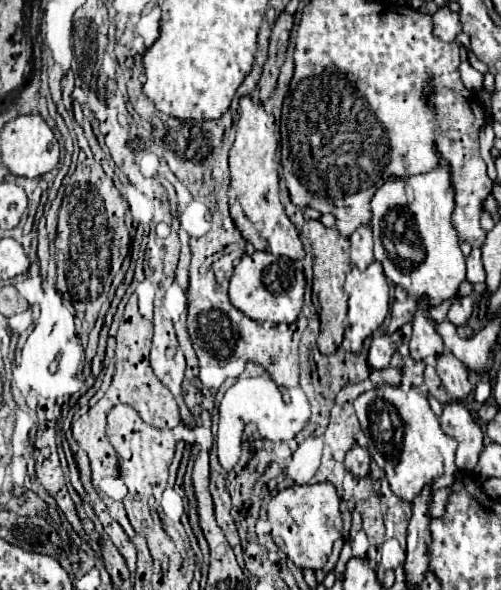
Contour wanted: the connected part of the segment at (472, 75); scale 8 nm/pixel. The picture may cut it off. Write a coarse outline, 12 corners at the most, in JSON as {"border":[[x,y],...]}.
{"border":[[460,45],[460,75],[472,92],[482,90],[484,76],[468,62]]}

